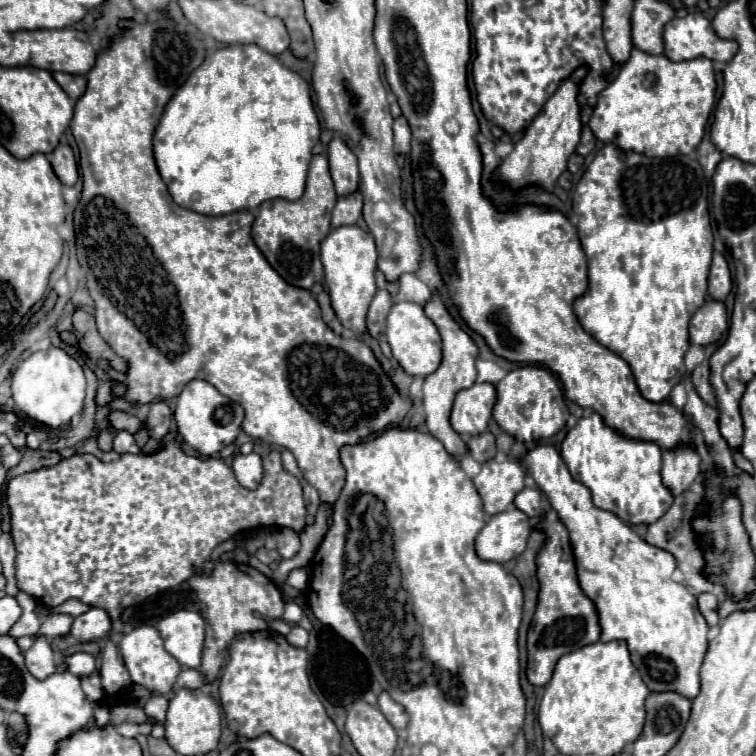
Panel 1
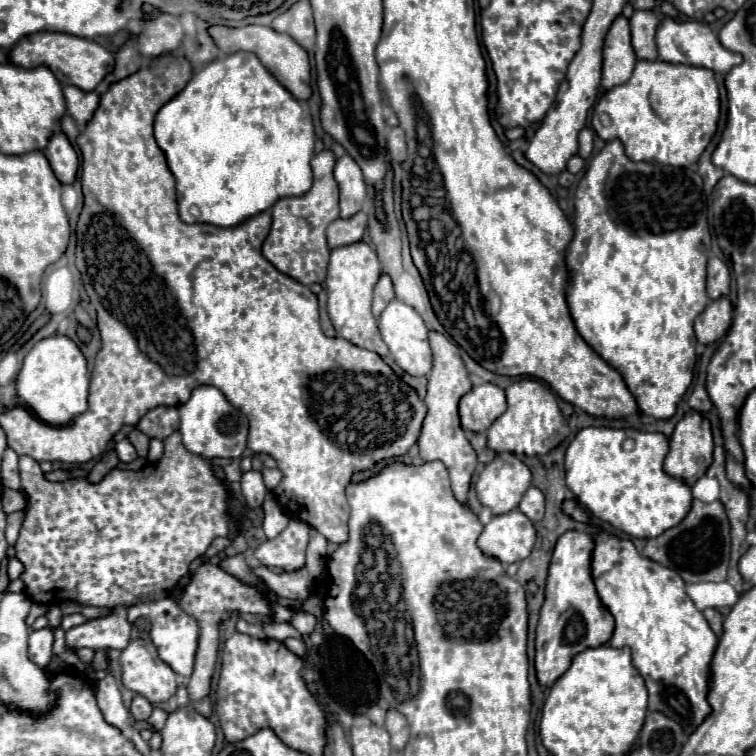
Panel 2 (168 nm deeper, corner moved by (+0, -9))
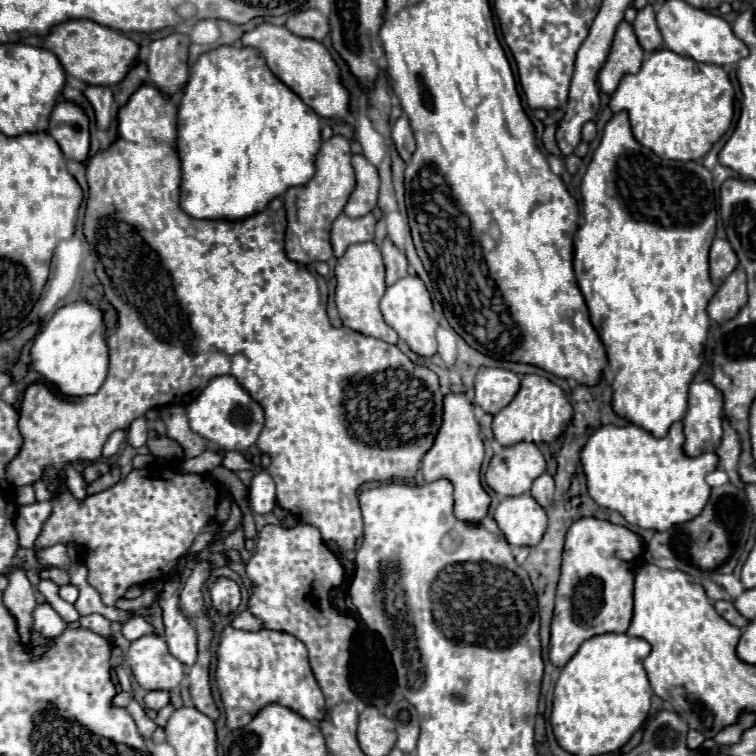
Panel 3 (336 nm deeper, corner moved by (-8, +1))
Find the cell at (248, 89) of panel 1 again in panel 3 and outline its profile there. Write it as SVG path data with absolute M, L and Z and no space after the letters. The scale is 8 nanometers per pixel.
M218 46L214 50L204 52L196 64L190 68L190 78L188 84L184 88L184 96L182 102L178 106L178 138L176 138L176 152L180 156L180 168L182 168L182 182L180 182L180 208L196 218L196 220L244 220L256 212L262 212L266 208L266 204L270 200L274 200L276 196L284 194L288 188L292 186L300 186L306 184L312 176L314 176L314 158L316 152L322 144L320 138L320 122L318 122L318 114L312 112L312 108L308 108L298 94L294 94L282 80L278 80L270 68L266 66L264 58L260 56L260 52L256 48L236 48L236 46Z

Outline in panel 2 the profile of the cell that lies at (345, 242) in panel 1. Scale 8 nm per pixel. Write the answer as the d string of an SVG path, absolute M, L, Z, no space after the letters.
M354 242L348 246L332 248L330 262L328 262L328 276L326 276L326 292L328 292L328 314L338 336L346 338L348 342L368 348L374 352L380 352L380 356L386 356L387 346L382 340L378 330L378 322L372 316L370 304L372 304L372 290L380 278L380 262L376 258L376 252L364 244Z

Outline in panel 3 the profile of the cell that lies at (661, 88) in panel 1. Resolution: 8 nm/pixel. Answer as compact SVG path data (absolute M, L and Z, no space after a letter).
M668 48L648 54L640 72L622 78L610 98L612 112L628 108L636 140L666 160L700 160L730 128L734 88L722 66L696 62Z

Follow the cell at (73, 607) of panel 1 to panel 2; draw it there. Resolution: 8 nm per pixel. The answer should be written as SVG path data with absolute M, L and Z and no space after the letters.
M164 598L158 602L148 602L148 604L140 604L140 606L132 606L128 610L128 622L132 622L132 616L146 616L152 622L152 630L150 630L150 640L156 646L158 656L176 672L176 676L190 676L194 670L194 656L196 656L196 648L198 648L198 622L182 612L178 608L178 604L172 598Z

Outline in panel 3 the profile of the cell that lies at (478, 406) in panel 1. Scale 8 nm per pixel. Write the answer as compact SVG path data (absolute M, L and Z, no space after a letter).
M480 368L476 374L474 402L488 414L500 412L516 396L520 378L506 368Z

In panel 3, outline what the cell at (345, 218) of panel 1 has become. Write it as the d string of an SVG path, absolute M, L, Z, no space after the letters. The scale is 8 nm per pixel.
M340 214L334 220L332 232L330 232L330 242L332 242L334 256L336 258L344 256L346 248L354 242L372 240L374 238L374 224L376 224L374 214L366 214L362 218L348 218L346 214Z

